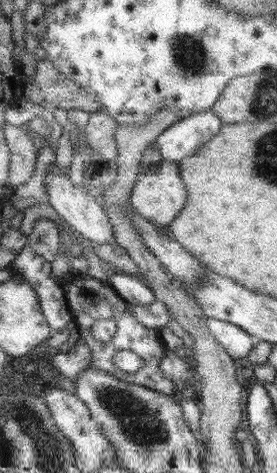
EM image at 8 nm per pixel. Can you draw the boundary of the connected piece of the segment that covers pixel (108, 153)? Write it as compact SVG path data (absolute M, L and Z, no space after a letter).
M101 110L91 113L89 124L83 129L89 146L102 160L114 161L120 156L116 141L118 122Z

